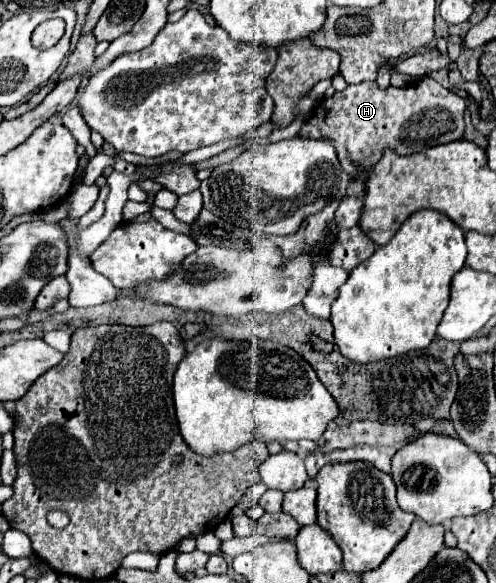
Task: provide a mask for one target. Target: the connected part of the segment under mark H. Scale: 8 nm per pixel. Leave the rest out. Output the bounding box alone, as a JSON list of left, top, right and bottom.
[300,78,466,180]

